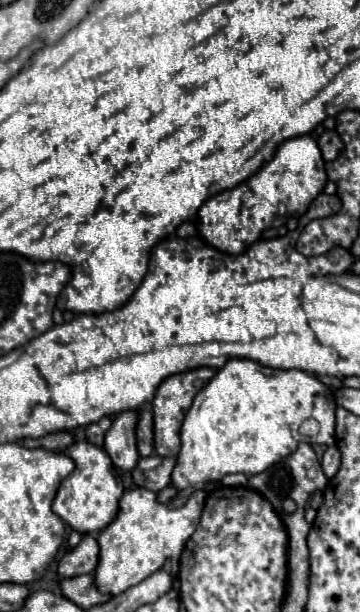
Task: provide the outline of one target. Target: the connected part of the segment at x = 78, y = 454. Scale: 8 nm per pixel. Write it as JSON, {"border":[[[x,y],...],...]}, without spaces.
{"border":[[[73,442],[65,454],[75,462],[75,470],[61,480],[53,500],[53,512],[81,534],[97,534],[115,518],[123,488],[115,480],[115,468],[109,454],[101,446],[89,442]]]}

